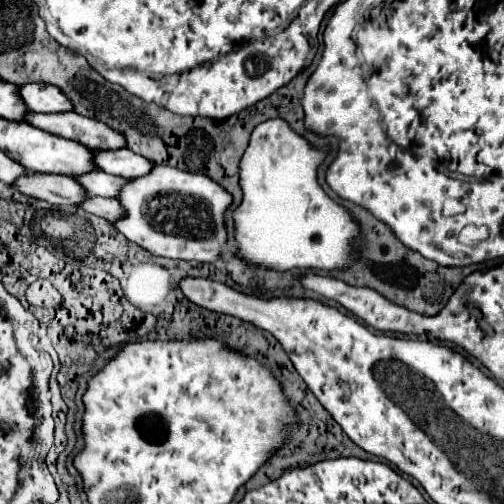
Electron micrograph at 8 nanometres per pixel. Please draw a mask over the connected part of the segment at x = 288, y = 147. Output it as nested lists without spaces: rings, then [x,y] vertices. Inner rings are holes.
[[[268,119],[254,127],[250,143],[240,159],[238,177],[242,203],[232,213],[236,257],[266,271],[292,269],[346,271],[364,253],[360,223],[346,207],[330,199],[318,183],[318,167],[330,147],[314,147],[284,119]]]

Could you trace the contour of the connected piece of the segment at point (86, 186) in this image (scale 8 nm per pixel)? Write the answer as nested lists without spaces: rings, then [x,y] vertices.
[[[88,171],[80,175],[70,175],[88,195],[100,195],[100,197],[116,197],[116,191],[120,189],[120,183],[126,183],[122,177],[108,175],[104,171]]]

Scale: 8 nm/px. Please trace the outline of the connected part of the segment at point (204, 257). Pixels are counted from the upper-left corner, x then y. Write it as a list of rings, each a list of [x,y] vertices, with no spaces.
[[[154,165],[150,173],[128,179],[116,199],[124,207],[124,217],[116,219],[114,227],[128,241],[152,255],[214,263],[226,243],[224,211],[232,203],[232,195],[220,189],[218,183],[212,183],[206,175]]]

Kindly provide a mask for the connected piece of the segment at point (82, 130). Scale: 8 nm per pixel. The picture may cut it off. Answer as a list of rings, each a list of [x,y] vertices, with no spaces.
[[[26,111],[24,115],[26,123],[48,131],[52,135],[64,137],[64,139],[72,139],[78,141],[90,149],[120,149],[126,147],[126,139],[124,135],[120,135],[118,131],[108,129],[108,125],[96,121],[96,119],[88,119],[88,117],[80,117],[74,111],[64,111],[64,113],[34,113],[34,111]]]

